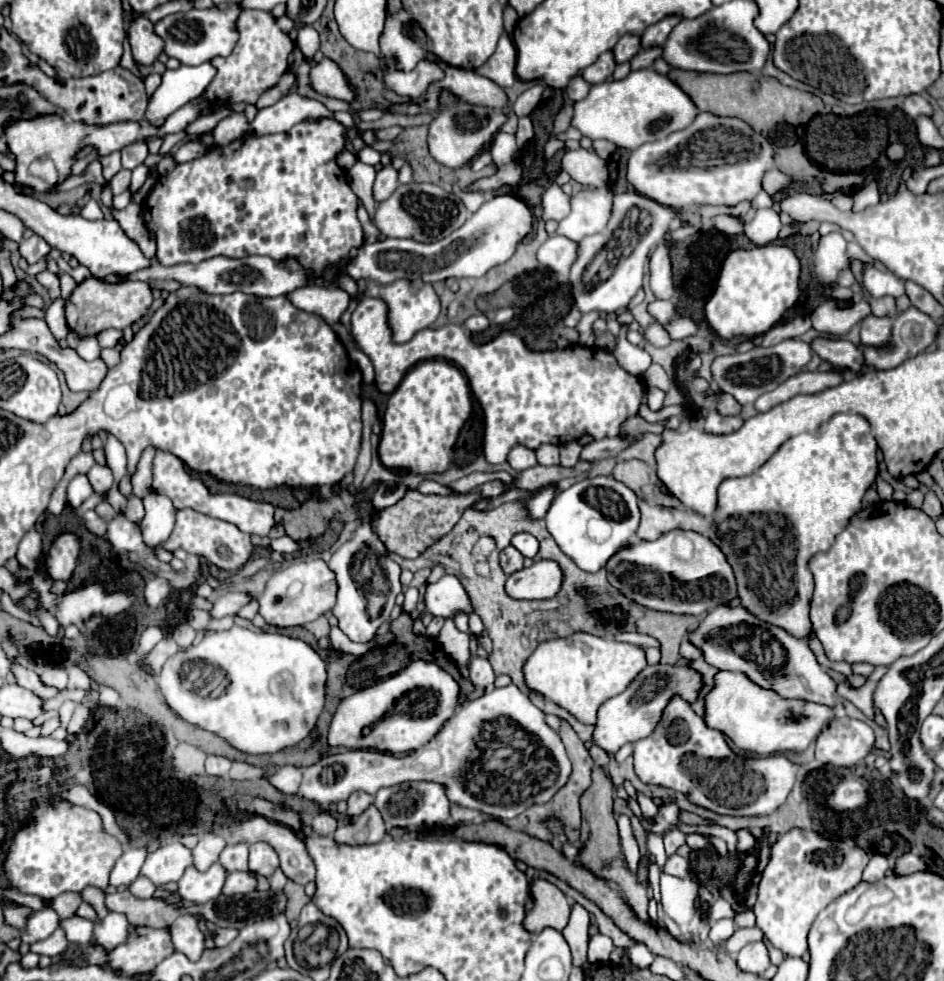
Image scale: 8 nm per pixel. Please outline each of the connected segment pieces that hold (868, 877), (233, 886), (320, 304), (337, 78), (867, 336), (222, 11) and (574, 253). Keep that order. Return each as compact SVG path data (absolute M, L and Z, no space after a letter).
M872 855L872 857L870 857L870 863L868 863L866 869L864 869L862 881L868 881L868 883L880 881L880 879L886 875L888 867L890 867L890 865L888 865L888 859L886 859L884 855Z
M234 871L226 877L224 883L224 893L226 895L244 895L256 891L256 877L250 871Z
M302 287L296 289L292 293L286 295L288 301L292 301L292 305L296 309L302 309L306 313L314 313L318 317L322 317L328 325L334 325L340 315L348 309L350 297L338 289L338 287Z
M322 59L310 67L310 87L326 97L336 97L342 101L350 101L350 85L346 85L346 77L342 77L342 71L338 65L334 65L330 59Z
M868 315L862 319L862 343L864 345L882 345L886 337L890 337L890 317L874 317Z
M238 3L220 5L212 9L190 9L188 13L174 13L166 19L158 21L156 33L164 39L166 55L176 57L184 65L200 65L204 61L210 61L214 57L226 57L232 53L236 41L238 41L238 29L236 19L240 15L242 7Z
M550 235L538 249L538 261L550 267L558 284L568 283L570 267L578 257L578 243L562 237Z

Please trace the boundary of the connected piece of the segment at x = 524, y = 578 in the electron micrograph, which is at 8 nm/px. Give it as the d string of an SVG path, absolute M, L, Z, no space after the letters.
M536 561L528 569L512 573L506 593L514 599L550 599L562 587L562 569L556 561Z

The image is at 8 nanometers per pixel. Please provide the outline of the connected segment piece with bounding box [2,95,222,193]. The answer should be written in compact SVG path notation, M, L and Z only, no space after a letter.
M200 95L200 97L192 99L192 101L188 101L178 111L174 111L170 117L166 117L164 123L158 125L158 127L152 125L148 119L142 119L142 121L122 121L122 123L110 123L110 125L90 125L90 123L84 123L84 121L68 121L66 117L62 117L58 113L38 115L34 119L10 119L4 125L4 135L2 137L4 137L6 145L8 145L8 151L14 155L14 161L16 161L14 187L30 187L36 193L46 193L46 191L50 191L52 183L46 183L42 177L36 179L36 173L34 173L34 177L30 177L32 175L32 163L36 159L50 157L56 163L60 179L64 179L64 175L70 173L70 167L74 165L76 155L84 147L92 147L100 157L104 157L104 155L110 155L112 151L122 151L126 145L136 143L136 141L148 141L150 137L160 137L162 139L162 137L166 137L170 133L184 131L190 123L194 123L200 117L212 115L218 109L220 103L222 101L210 103L204 95Z

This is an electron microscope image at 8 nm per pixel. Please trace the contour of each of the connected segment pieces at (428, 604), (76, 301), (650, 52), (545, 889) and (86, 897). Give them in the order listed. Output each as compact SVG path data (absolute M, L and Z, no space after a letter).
M444 575L436 583L426 583L424 607L426 613L432 613L436 617L452 617L452 613L456 611L472 613L468 593L454 575Z
M88 277L76 285L72 295L66 299L66 323L78 337L98 335L104 329L124 331L142 319L152 305L152 291L142 281L126 283L106 283L98 277Z
M642 49L638 51L638 55L630 61L630 69L638 71L638 69L650 69L654 59L662 53L662 49Z
M534 879L530 883L530 897L534 907L524 917L524 929L530 933L540 933L546 927L562 931L568 925L570 905L566 895L544 879Z
M89 886L81 893L82 900L89 903L97 912L98 919L104 918L108 911L105 905L105 893L99 888Z

